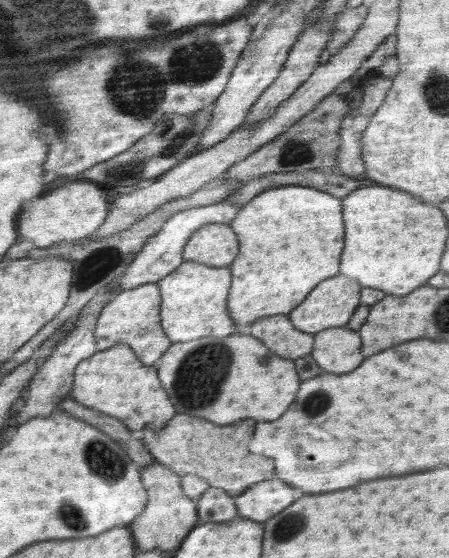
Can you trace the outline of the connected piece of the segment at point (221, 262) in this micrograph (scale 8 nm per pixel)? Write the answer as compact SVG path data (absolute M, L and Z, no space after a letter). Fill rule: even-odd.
M210 223L191 235L183 250L185 261L228 267L239 252L239 241L229 224Z

